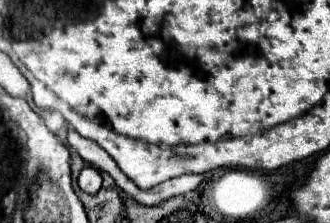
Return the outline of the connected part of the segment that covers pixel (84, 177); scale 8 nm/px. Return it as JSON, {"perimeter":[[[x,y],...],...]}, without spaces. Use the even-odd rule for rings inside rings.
{"perimeter":[[[86,166],[86,168],[82,168],[82,172],[78,176],[78,184],[80,184],[80,188],[84,192],[96,194],[100,190],[100,186],[102,186],[102,176],[100,176],[100,172],[96,168]]]}

